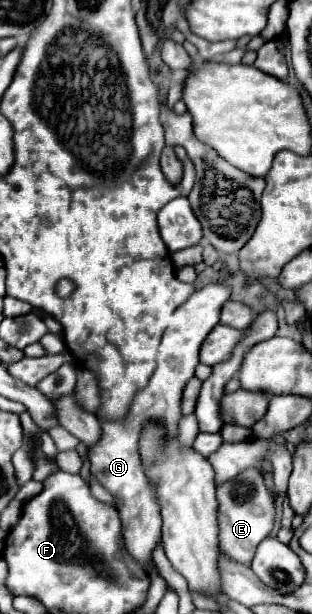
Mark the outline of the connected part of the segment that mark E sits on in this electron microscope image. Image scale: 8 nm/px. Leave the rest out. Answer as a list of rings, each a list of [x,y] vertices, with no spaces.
[[[248,469],[248,473],[244,471],[236,479],[218,485],[216,497],[220,503],[220,549],[230,561],[250,567],[258,543],[266,539],[274,527],[274,499],[256,469]]]

